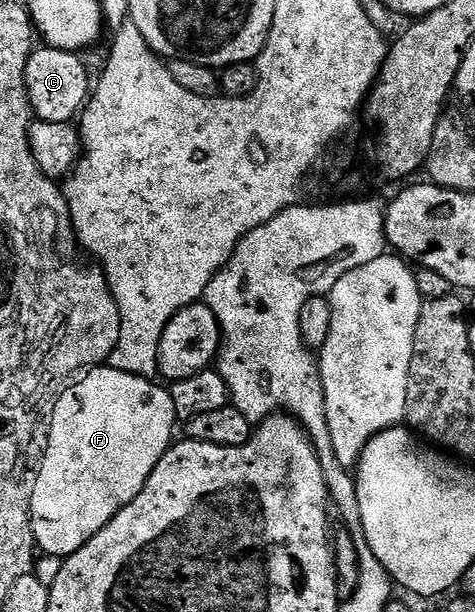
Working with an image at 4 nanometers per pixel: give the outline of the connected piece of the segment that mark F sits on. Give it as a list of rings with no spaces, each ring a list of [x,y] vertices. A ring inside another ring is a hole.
[[[98,365],[57,396],[56,410],[65,415],[49,417],[45,454],[29,502],[33,542],[44,554],[73,555],[143,489],[174,442],[173,426],[179,423],[175,401],[160,385],[111,365]]]

